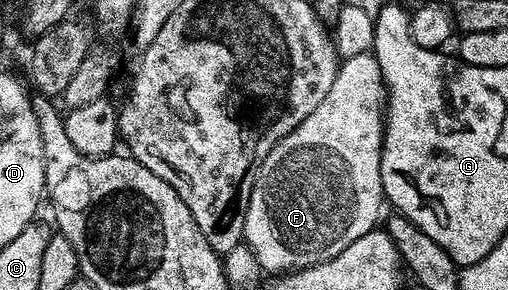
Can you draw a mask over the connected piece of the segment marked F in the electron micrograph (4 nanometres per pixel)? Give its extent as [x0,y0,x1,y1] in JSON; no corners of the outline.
[243,51,385,273]

